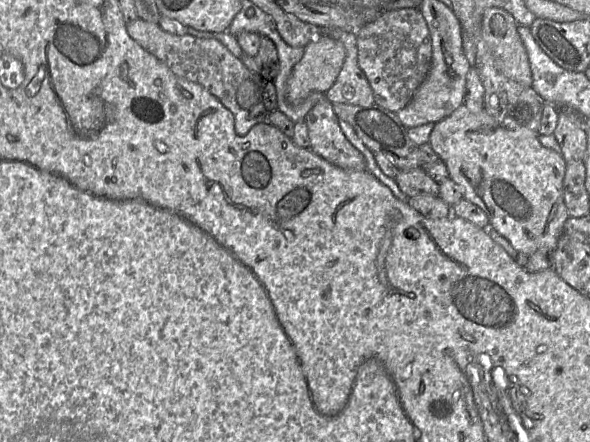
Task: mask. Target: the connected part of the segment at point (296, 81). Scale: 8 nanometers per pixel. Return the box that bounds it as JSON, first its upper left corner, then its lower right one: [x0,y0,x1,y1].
[287,35,345,106]

